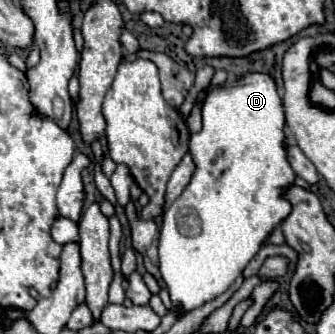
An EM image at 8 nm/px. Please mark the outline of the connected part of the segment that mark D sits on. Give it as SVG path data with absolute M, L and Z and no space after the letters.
M246 73L230 85L208 85L204 87L204 93L200 107L202 131L190 137L190 153L196 171L190 185L164 211L158 243L160 275L168 285L172 303L182 305L184 311L192 311L206 301L212 301L236 281L270 233L290 215L290 203L284 193L296 179L286 153L288 137L284 133L284 105L270 75Z

